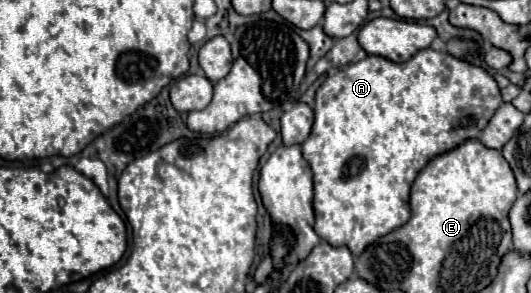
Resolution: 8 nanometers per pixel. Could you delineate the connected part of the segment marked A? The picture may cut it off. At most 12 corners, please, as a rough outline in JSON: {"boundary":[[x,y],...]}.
{"boundary":[[368,55],[316,91],[314,231],[360,255],[434,157],[478,139],[496,79]]}

